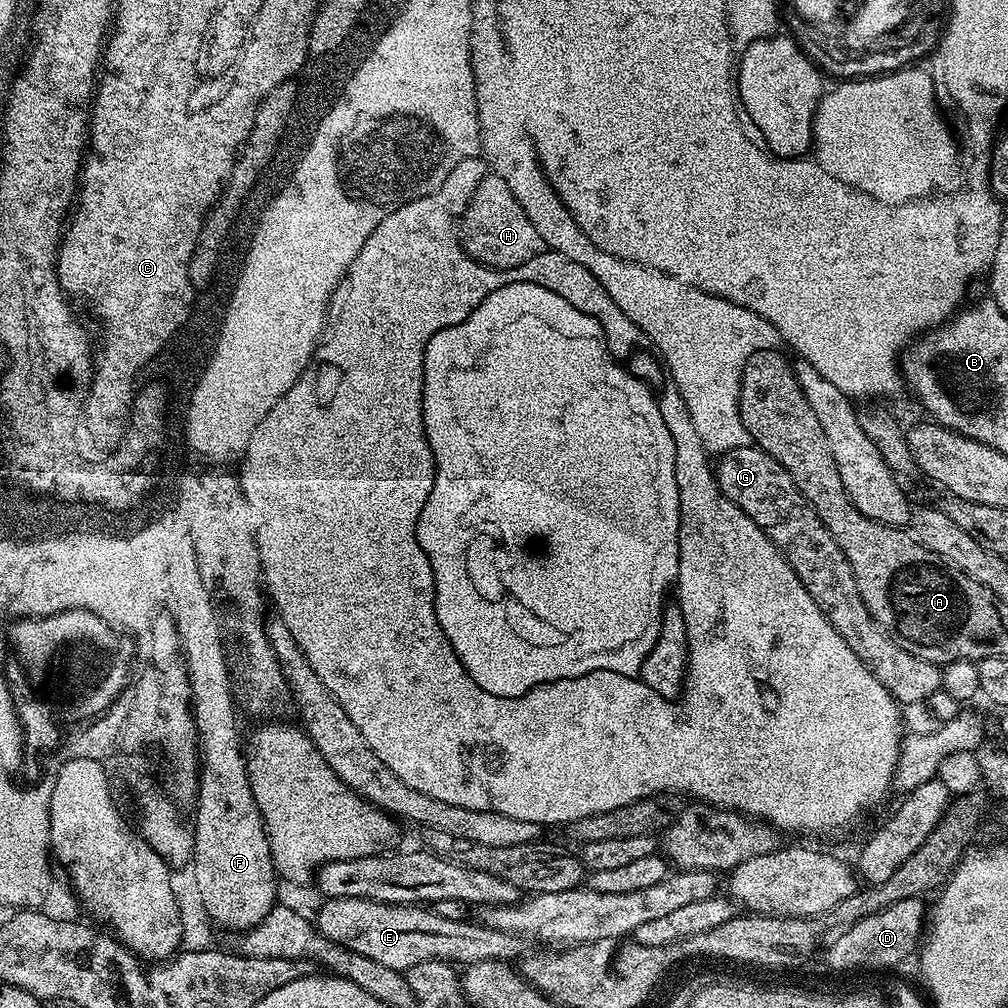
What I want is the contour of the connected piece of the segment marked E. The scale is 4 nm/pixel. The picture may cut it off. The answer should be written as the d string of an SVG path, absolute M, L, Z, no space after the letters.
M347 896L346 898L328 898L323 901L324 905L321 906L320 909L317 910L316 916L314 915L314 923L316 925L316 930L319 935L326 937L330 942L334 942L338 946L342 946L343 948L347 948L349 952L357 952L358 954L362 954L366 958L370 958L374 962L378 962L382 966L390 966L391 969L394 969L396 972L405 973L409 969L413 968L420 962L430 961L430 960L447 960L452 964L459 964L460 962L462 966L467 966L470 964L474 964L479 962L480 960L487 959L499 959L501 961L509 961L513 959L512 955L512 944L508 944L510 939L512 938L509 935L503 935L503 933L494 931L487 926L483 926L481 924L472 924L470 920L454 920L454 919L446 919L442 918L438 915L434 910L428 909L424 906L419 905L402 905L402 904L380 904L376 900L359 900L358 898L350 898Z

